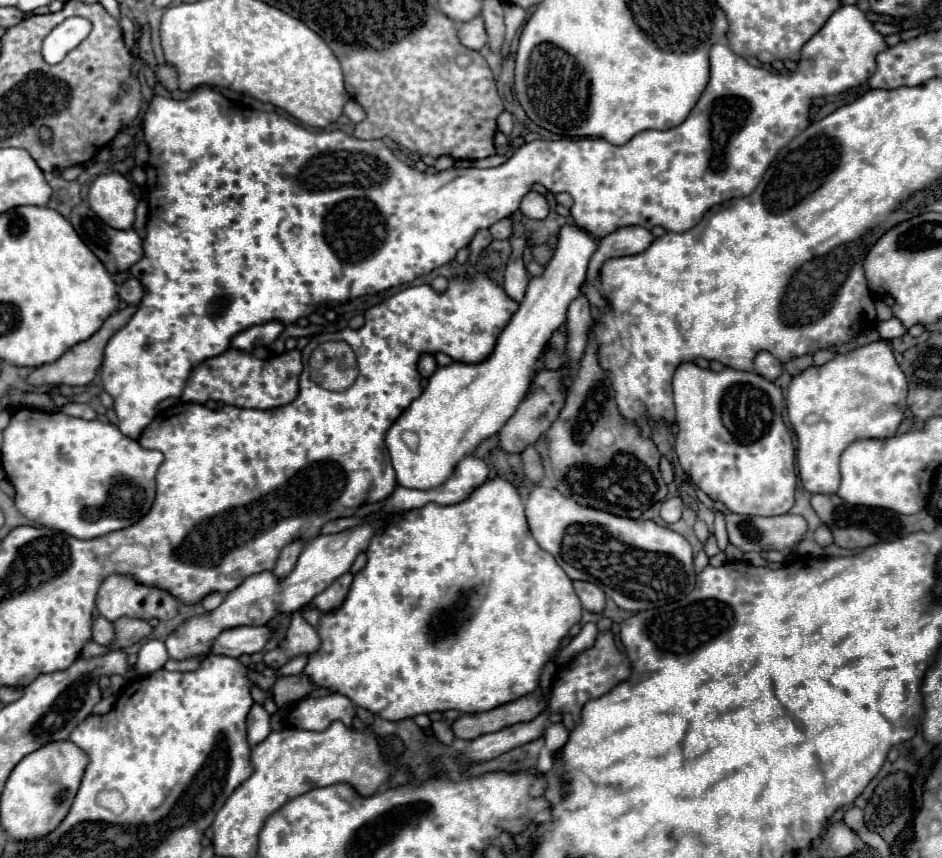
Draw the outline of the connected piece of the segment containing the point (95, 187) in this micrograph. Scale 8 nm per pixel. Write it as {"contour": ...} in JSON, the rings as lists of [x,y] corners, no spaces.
{"contour":[[[107,172],[95,178],[89,188],[87,202],[91,210],[111,228],[127,230],[135,220],[137,200],[131,194],[131,184],[117,172]]]}

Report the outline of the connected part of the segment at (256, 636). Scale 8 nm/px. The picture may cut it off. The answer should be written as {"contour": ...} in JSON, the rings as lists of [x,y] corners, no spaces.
{"contour":[[[239,626],[223,630],[213,640],[213,654],[223,654],[231,658],[239,658],[241,654],[261,652],[271,638],[271,630],[267,626]]]}

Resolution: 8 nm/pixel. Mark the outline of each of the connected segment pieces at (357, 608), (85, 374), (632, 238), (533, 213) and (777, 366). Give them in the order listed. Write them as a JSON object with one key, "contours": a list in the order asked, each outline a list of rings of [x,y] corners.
{"contours":[[[[495,478],[487,480],[483,486],[473,490],[471,496],[461,504],[427,504],[419,510],[409,510],[397,524],[391,524],[383,534],[373,536],[367,548],[367,566],[355,574],[345,602],[335,612],[327,612],[321,616],[321,624],[317,628],[321,636],[321,648],[311,654],[305,672],[317,686],[331,688],[347,696],[355,706],[367,708],[373,714],[379,714],[381,718],[391,722],[447,710],[487,712],[491,708],[497,708],[501,704],[513,702],[525,694],[535,692],[545,664],[553,660],[571,626],[575,626],[581,620],[581,612],[583,608],[579,604],[579,598],[575,596],[573,580],[559,568],[555,558],[543,548],[539,548],[539,544],[533,540],[517,488],[503,478]]],[[[127,306],[127,308],[111,314],[111,316],[103,322],[103,326],[101,326],[89,340],[79,342],[77,346],[73,346],[71,350],[67,350],[67,352],[65,352],[59,360],[55,360],[53,364],[45,364],[45,366],[35,368],[35,370],[27,376],[27,384],[31,384],[31,386],[61,386],[61,384],[67,384],[67,386],[87,386],[87,384],[95,378],[95,374],[97,374],[97,370],[99,370],[101,362],[103,362],[103,350],[105,350],[109,338],[111,338],[119,328],[123,328],[123,326],[129,322],[129,318],[133,316],[135,310],[137,310],[137,308]]],[[[627,226],[619,228],[613,234],[599,240],[599,248],[593,254],[587,270],[587,282],[597,282],[599,268],[605,260],[613,256],[627,256],[627,254],[639,254],[647,250],[647,246],[653,242],[653,234],[647,228],[641,226]]],[[[529,192],[523,200],[521,200],[521,214],[525,218],[531,218],[531,220],[541,220],[541,218],[547,218],[549,214],[549,204],[545,200],[545,196],[537,194],[537,192]]],[[[759,352],[755,356],[755,372],[767,380],[775,380],[783,372],[783,364],[769,352]]]]}

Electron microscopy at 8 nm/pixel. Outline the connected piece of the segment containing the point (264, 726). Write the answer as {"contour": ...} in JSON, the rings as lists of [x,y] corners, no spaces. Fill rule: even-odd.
{"contour":[[[253,704],[247,716],[247,738],[249,744],[255,746],[263,742],[271,732],[271,716],[265,712],[261,704]]]}

